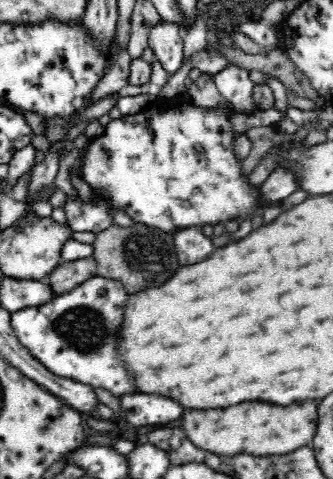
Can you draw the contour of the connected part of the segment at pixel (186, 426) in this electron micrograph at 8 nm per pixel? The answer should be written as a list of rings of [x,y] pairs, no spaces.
[[[305,400],[289,406],[269,402],[241,402],[223,410],[185,410],[181,426],[197,448],[211,450],[225,456],[235,454],[285,455],[301,446],[307,446],[317,430],[317,402]]]

